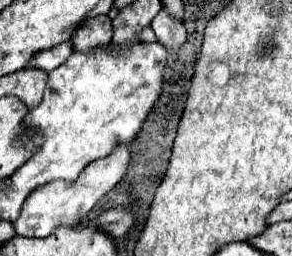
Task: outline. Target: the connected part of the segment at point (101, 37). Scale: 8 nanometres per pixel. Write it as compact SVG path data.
M96 16L96 18L84 20L70 38L72 46L82 52L108 44L110 40L112 40L112 20L108 16Z

